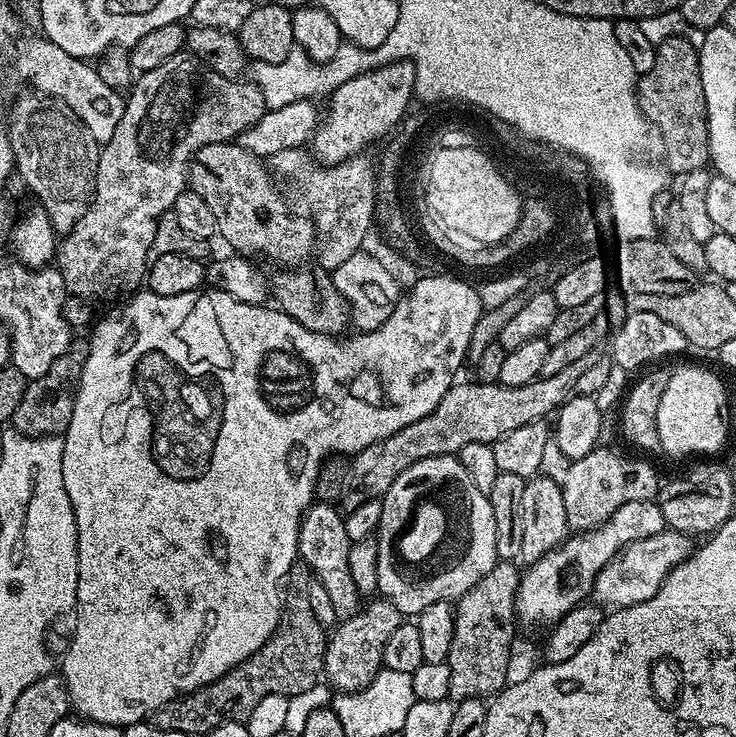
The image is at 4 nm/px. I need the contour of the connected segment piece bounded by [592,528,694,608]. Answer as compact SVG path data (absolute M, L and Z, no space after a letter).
M665 528L658 534L635 540L623 548L596 575L592 598L595 603L610 608L636 605L652 598L664 583L665 577L694 551L693 537L689 533Z

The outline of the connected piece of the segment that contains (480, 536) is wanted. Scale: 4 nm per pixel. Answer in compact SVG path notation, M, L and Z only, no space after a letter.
M455 455L426 457L418 462L414 462L408 469L403 470L393 480L389 490L380 500L382 506L382 518L380 527L375 533L378 542L378 592L385 600L389 600L398 611L402 612L405 617L416 618L426 606L434 606L434 602L456 602L461 596L466 595L490 569L498 563L496 554L496 527L494 526L494 510L490 506L488 497L485 492L478 490L474 482L470 482L470 474L460 464Z

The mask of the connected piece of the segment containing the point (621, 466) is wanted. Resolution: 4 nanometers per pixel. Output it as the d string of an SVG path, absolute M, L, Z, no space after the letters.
M597 446L586 454L586 458L571 461L567 474L559 481L569 529L596 528L606 522L618 506L626 506L626 502L656 500L660 495L662 480L656 477L656 468L650 461L604 447Z

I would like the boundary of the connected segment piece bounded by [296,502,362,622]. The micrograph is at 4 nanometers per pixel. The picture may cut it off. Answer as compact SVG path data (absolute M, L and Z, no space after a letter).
M335 503L309 504L308 511L300 518L298 530L298 546L296 551L299 559L314 570L315 579L330 594L330 602L334 606L337 621L343 621L354 615L362 607L360 591L354 586L354 578L350 578L348 565L348 530L345 517Z

